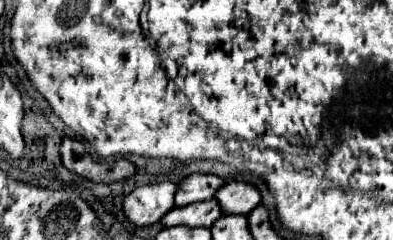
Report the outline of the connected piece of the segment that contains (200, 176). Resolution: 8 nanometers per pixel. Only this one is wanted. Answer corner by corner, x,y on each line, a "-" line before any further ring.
193,173
189,177
185,177
179,185
177,185
177,193
175,193
175,205
189,205
189,203
197,203
197,201
205,201
209,197
213,197
217,193
217,189
223,185
225,181
217,175
209,175
209,173

